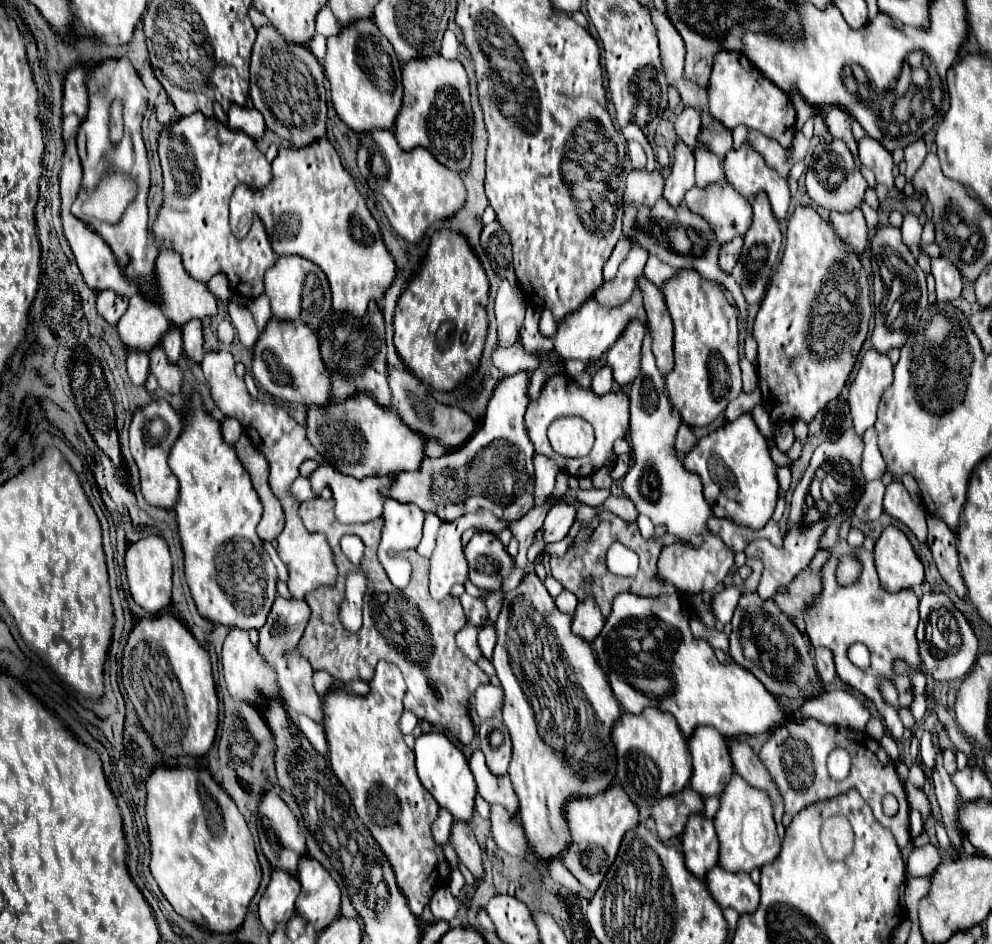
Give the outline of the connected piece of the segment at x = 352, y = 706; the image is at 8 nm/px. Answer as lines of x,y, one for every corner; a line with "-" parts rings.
382,660
376,665
369,685
371,690
366,697
332,689
322,701
330,767
340,783
344,783
358,817
388,857
412,913
420,917
432,893
448,883
450,875
442,845
432,837
432,823
438,817
440,805
418,781
414,751
402,739
400,717
406,691
402,673
394,664

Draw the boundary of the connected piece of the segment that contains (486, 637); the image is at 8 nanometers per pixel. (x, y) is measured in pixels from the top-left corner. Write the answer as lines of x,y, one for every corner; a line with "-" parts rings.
484,625
480,631
478,631
478,645
484,653
486,659
492,659
492,649
494,649
494,643
496,643
496,631
492,625

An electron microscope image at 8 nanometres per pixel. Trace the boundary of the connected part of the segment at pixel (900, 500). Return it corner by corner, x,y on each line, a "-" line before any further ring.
892,481
886,487
884,493
884,511
890,513
894,519
902,521
918,541
926,541
928,529
926,529
926,513
922,507
916,507
916,503
910,499
908,491
900,481

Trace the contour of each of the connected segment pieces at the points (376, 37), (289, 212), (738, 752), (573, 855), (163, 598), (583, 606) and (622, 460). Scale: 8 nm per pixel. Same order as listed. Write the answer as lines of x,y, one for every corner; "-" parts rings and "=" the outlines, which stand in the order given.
360,19
328,39
324,73
330,81
332,103
338,117
356,133
390,129
402,107
400,61
372,19
=
320,139
308,147
282,147
272,161
274,179
260,191
252,191
246,185
236,187
230,197
230,227
236,239
244,239
252,217
258,215
264,221
270,245
276,255
300,255
316,263
328,277
332,291
332,309
354,317
364,317
368,303
380,303
388,287
396,277
396,261
386,249
378,223
370,215
364,197
358,193
354,179
340,163
340,157
328,139
=
730,741
730,753
732,753
732,763
734,763
736,773
742,775
742,779
750,787
760,789
770,797
772,807
774,807
774,819
776,819
776,823
780,823
782,813
784,813
784,805
780,803
780,793
776,791
776,783
772,783
768,769
760,763
758,755
746,743
=
610,785
604,793
598,793
592,799
570,799
566,805
566,823
572,833
572,845
562,855
562,863
586,889
594,893
614,863
624,833
638,825
638,807
628,799
628,795
624,795
620,785
=
150,535
132,543
126,551
126,577
130,585
132,599
148,613
156,613
170,603
172,589
172,557
168,545
162,537
=
586,597
586,601
578,603
576,613
574,613
574,623
572,623
572,633
586,639
588,643
592,643
596,639
596,635
602,631
604,627
604,617
596,605
596,601
590,597
=
620,455
620,457
616,459
616,463
614,463
614,471
612,471
612,479
614,479
614,481
622,479
622,477
626,475
626,471
628,471
628,455

